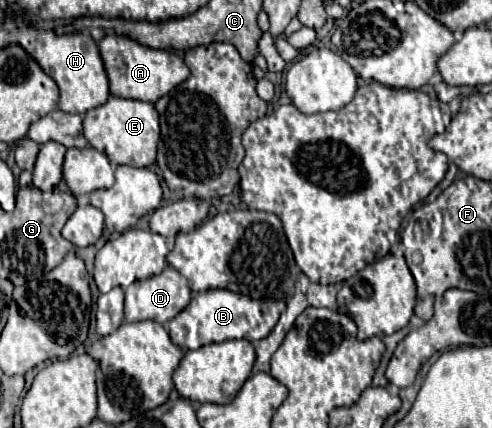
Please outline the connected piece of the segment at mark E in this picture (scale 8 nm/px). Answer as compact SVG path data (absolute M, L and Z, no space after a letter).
M110 97L102 107L90 109L84 115L84 137L88 143L104 153L112 165L150 167L156 161L156 147L160 141L160 119L154 103Z

